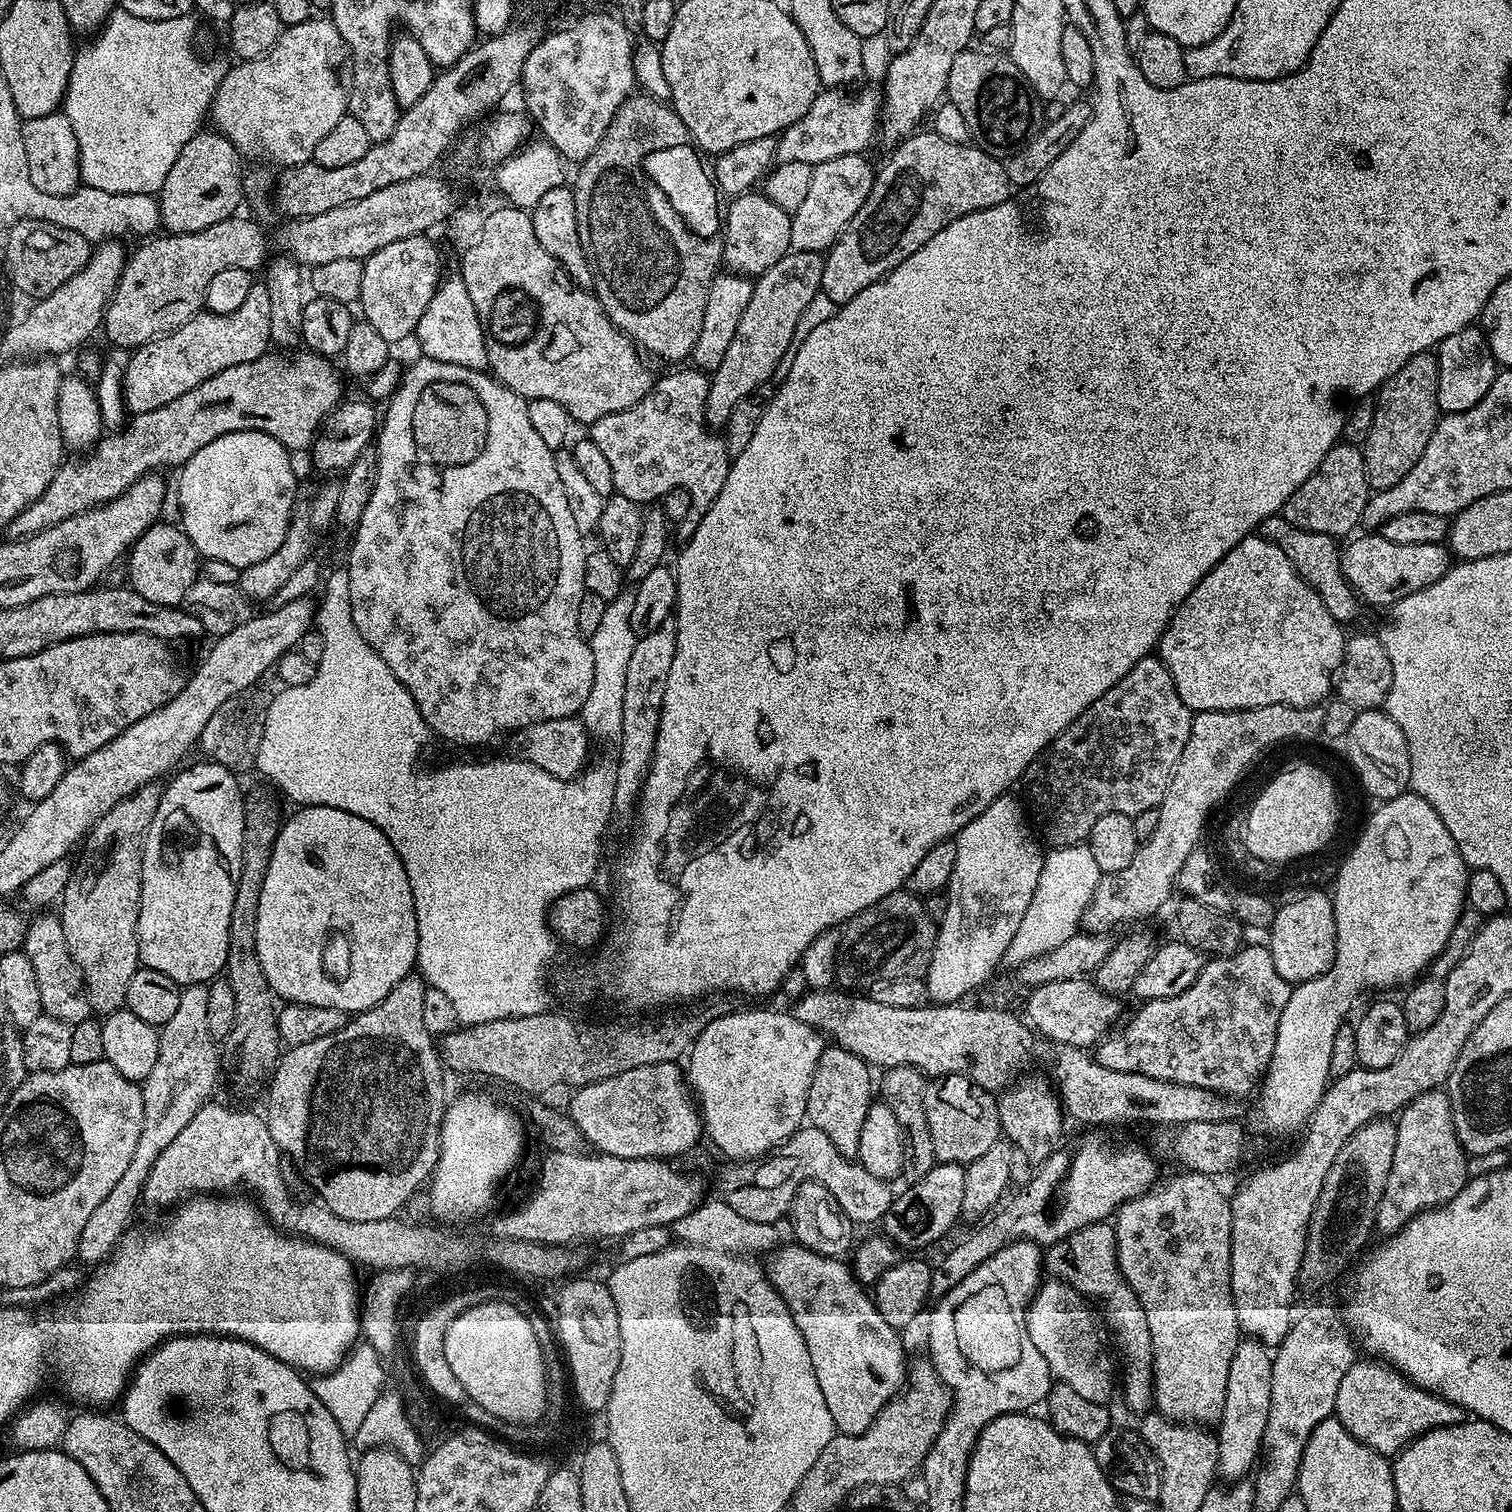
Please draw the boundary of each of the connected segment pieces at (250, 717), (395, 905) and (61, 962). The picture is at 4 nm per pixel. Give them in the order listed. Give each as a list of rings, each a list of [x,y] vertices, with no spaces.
[[[253,686],[234,694],[234,698],[226,698],[214,714],[210,714],[210,722],[206,722],[206,730],[202,730],[198,748],[205,752],[207,759],[214,764],[226,766],[226,770],[243,774],[256,762],[258,746],[262,746],[262,730],[266,730],[266,714],[270,710],[272,696],[264,693],[260,686]]]
[[[300,806],[295,811],[296,813],[289,820],[287,817],[281,823],[280,833],[274,842],[274,850],[270,854],[270,870],[266,870],[266,882],[262,882],[262,898],[258,902],[258,962],[262,962],[262,974],[266,974],[266,982],[281,1001],[290,1004],[309,1004],[310,1006],[334,1006],[334,1010],[342,1010],[349,1014],[365,1012],[366,1009],[373,1008],[378,1002],[382,1002],[382,998],[386,998],[386,994],[390,994],[390,990],[394,990],[394,986],[398,986],[398,982],[402,982],[402,978],[413,975],[414,969],[417,967],[418,922],[414,914],[414,894],[410,890],[410,878],[406,878],[406,866],[402,866],[402,858],[398,858],[390,838],[386,838],[386,834],[382,834],[382,830],[378,830],[378,826],[374,826],[374,822],[370,822],[366,818],[358,818],[358,814],[350,814],[346,810],[334,810],[334,806],[310,806],[309,808]]]
[[[48,914],[37,915],[40,917],[27,925],[22,951],[30,958],[30,966],[34,966],[34,974],[38,978],[38,995],[42,998],[43,1015],[73,1026],[89,1019],[93,1010],[88,1001],[88,993],[84,991],[80,968],[66,946],[66,934],[62,934],[59,915],[44,915]]]

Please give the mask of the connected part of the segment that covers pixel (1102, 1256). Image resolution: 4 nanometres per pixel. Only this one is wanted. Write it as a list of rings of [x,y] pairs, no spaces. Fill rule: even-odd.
[[[1111,1223],[1088,1224],[1082,1230],[1062,1238],[1046,1252],[1046,1272],[1049,1277],[1069,1284],[1089,1301],[1102,1309],[1102,1320],[1114,1341],[1115,1351],[1124,1359],[1122,1368],[1122,1392],[1128,1408],[1135,1414],[1144,1414],[1153,1407],[1152,1391],[1152,1339],[1150,1322],[1142,1302],[1120,1272],[1116,1257],[1116,1230]]]

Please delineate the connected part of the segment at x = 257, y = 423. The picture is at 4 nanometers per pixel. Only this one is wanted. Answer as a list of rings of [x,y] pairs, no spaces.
[[[307,350],[296,355],[300,354],[293,360],[279,360],[273,354],[265,354],[254,362],[230,366],[230,370],[222,370],[214,374],[214,378],[206,378],[206,382],[194,386],[194,390],[186,390],[182,398],[174,398],[174,402],[166,402],[166,406],[158,410],[135,413],[123,428],[101,435],[83,458],[65,459],[42,495],[8,523],[7,535],[12,538],[33,536],[43,528],[54,526],[66,518],[81,516],[92,508],[118,498],[123,492],[130,490],[130,486],[134,486],[138,478],[147,476],[150,472],[160,472],[164,468],[179,469],[190,457],[198,454],[202,446],[210,446],[210,442],[214,442],[214,438],[222,434],[265,432],[274,437],[283,448],[287,448],[289,453],[307,453],[326,417],[341,403],[342,395],[340,396],[340,376],[332,369],[333,361],[329,357],[317,356]]]

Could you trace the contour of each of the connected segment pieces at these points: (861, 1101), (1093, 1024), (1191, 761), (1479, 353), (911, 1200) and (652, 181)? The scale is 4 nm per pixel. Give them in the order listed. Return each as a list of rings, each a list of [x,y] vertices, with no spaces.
[[[828,1046],[818,1058],[814,1082],[810,1082],[807,1123],[822,1130],[841,1154],[849,1158],[855,1157],[858,1138],[862,1138],[862,1122],[866,1122],[866,1110],[874,1103],[874,1080],[872,1084],[868,1072],[871,1072],[870,1065],[850,1054],[850,1050]]]
[[[1088,978],[1046,982],[1031,989],[1027,995],[1028,1001],[1024,1004],[1025,1013],[1023,1012],[1027,1023],[1040,1036],[1042,1034],[1046,1039],[1053,1040],[1053,1045],[1056,1046],[1069,1044],[1085,1050],[1091,1049],[1117,1027],[1121,1019],[1119,1004],[1121,1001],[1103,992]]]
[[[1275,704],[1241,712],[1195,713],[1190,738],[1186,738],[1182,758],[1159,807],[1158,830],[1141,843],[1130,866],[1125,866],[1121,872],[1101,875],[1094,898],[1090,898],[1090,906],[1084,911],[1083,931],[1108,934],[1119,924],[1154,915],[1174,893],[1182,862],[1186,862],[1201,843],[1200,835],[1206,831],[1215,804],[1239,782],[1248,763],[1271,744],[1280,744],[1283,740],[1312,740],[1323,731],[1324,710],[1320,706],[1295,708]]]
[[[1469,326],[1458,330],[1458,334],[1450,334],[1450,338],[1441,340],[1438,345],[1438,390],[1436,391],[1436,407],[1441,413],[1470,410],[1490,390],[1498,371],[1498,365],[1492,351],[1488,336],[1483,327]]]
[[[937,1162],[918,1182],[908,1184],[905,1192],[893,1199],[890,1210],[886,1210],[882,1221],[883,1235],[887,1236],[897,1249],[924,1248],[940,1240],[961,1219],[962,1194],[966,1191],[966,1168],[962,1164],[941,1164]]]
[[[633,94],[628,101],[614,114],[606,134],[602,134],[602,142],[580,165],[580,173],[576,176],[576,184],[571,185],[574,194],[574,210],[578,214],[578,238],[582,242],[582,250],[590,262],[592,271],[591,287],[594,295],[604,308],[604,313],[614,322],[618,331],[624,332],[631,338],[637,348],[643,350],[649,357],[657,356],[660,360],[684,360],[687,361],[692,355],[694,342],[698,342],[698,333],[702,330],[702,314],[706,314],[706,298],[710,298],[710,286],[718,275],[724,259],[724,238],[722,235],[722,204],[716,201],[718,188],[713,177],[704,169],[699,151],[694,154],[678,154],[678,162],[674,162],[674,170],[648,170],[648,160],[654,154],[676,150],[676,148],[688,148],[698,150],[692,135],[686,130],[682,118],[678,118],[675,108],[669,106],[665,101],[656,100],[653,96]]]

